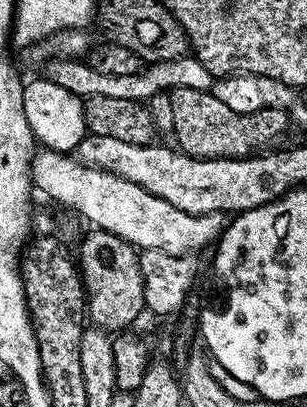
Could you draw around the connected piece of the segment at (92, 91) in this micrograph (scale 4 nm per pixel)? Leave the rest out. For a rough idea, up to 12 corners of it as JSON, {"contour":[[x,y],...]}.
{"contour":[[193,55],[138,73],[103,74],[76,58],[46,64],[48,80],[84,99],[144,102],[175,88],[210,92]]}

